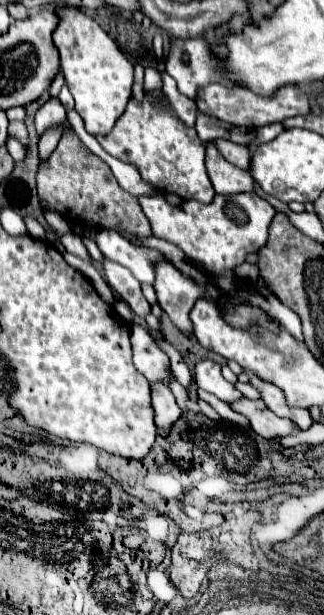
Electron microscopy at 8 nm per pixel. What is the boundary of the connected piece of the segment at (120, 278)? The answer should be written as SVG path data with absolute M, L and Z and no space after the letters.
M105 260L103 262L103 274L107 284L131 306L131 310L139 316L145 318L151 312L151 304L145 300L143 292L141 292L141 284L133 278L133 274L129 274L129 270L125 270L123 266L117 266L115 262Z

